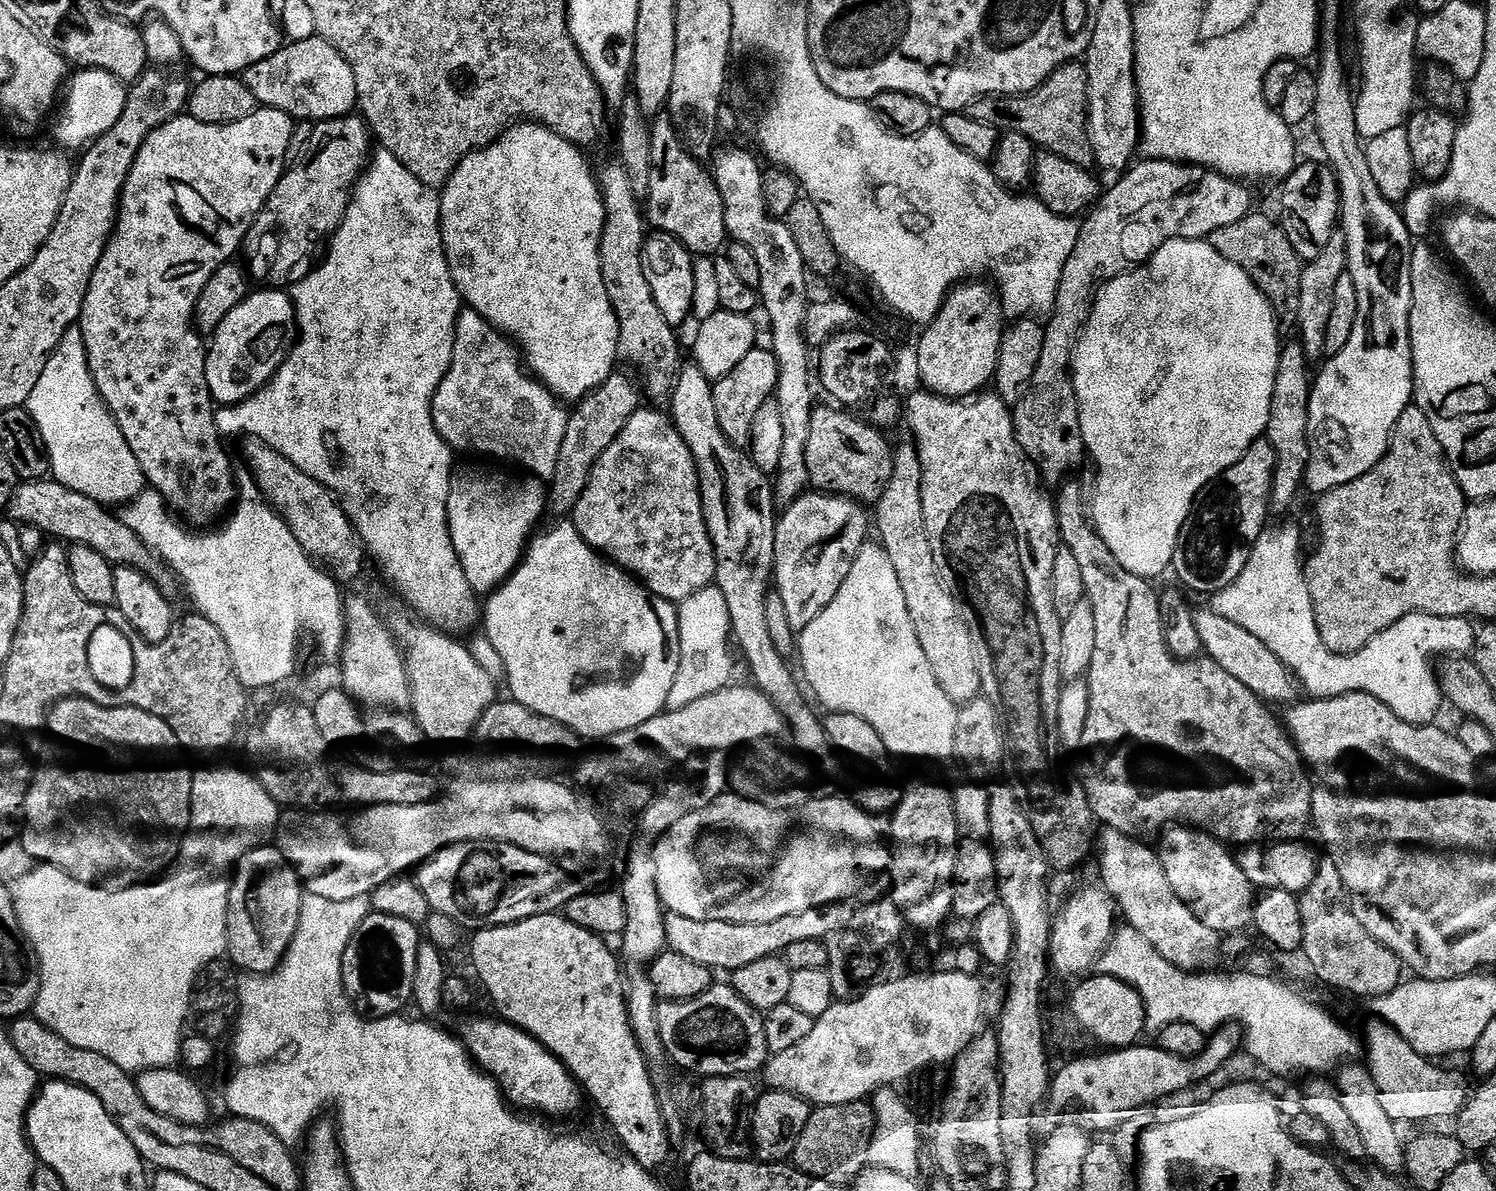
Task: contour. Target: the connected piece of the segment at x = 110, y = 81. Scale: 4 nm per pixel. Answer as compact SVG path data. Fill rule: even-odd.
M85 67L77 72L80 73L77 76L75 73L66 84L66 95L59 109L60 117L56 120L56 136L65 144L63 145L65 149L79 148L80 150L118 122L126 106L129 89L125 81L116 79L114 74L101 68Z

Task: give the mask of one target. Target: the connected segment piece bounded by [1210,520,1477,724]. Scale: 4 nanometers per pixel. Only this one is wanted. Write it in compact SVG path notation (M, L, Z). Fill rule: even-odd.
M1294 521L1285 524L1269 523L1261 536L1252 545L1252 553L1248 555L1246 566L1238 574L1238 578L1227 581L1215 593L1210 601L1213 611L1230 618L1242 630L1250 630L1254 638L1266 642L1274 654L1285 666L1292 671L1292 675L1302 685L1305 693L1313 697L1339 696L1342 692L1368 692L1377 696L1385 706L1400 718L1411 724L1426 724L1435 721L1440 712L1442 693L1437 669L1432 669L1432 655L1435 652L1467 653L1476 641L1477 625L1466 616L1436 616L1432 612L1408 612L1401 620L1396 620L1389 628L1383 628L1375 636L1368 639L1368 643L1356 652L1330 652L1328 647L1320 641L1316 629L1316 619L1312 609L1312 599L1308 583L1301 578L1305 561L1300 560L1300 528Z

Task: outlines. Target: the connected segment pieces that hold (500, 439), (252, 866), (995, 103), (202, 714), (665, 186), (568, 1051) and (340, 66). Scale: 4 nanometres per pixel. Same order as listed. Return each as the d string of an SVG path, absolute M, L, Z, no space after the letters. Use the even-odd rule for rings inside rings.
M468 306L461 311L456 323L450 368L446 370L446 376L442 378L432 399L434 424L452 449L481 452L496 460L513 460L525 468L525 473L551 482L558 466L558 454L562 451L562 438L566 438L570 415L569 409L563 406L561 397L530 374L519 347L505 333L498 331L495 325L475 309Z
M259 846L245 853L234 865L229 886L227 955L237 969L245 968L248 974L274 972L283 962L286 950L298 930L298 918L306 895L306 889L292 863L281 854L279 847L268 847Z
M1083 63L1061 65L1032 92L1017 96L981 96L966 109L968 115L1001 129L1026 134L1037 149L1053 152L1078 166L1091 169L1096 164L1092 143L1088 137L1088 72Z
M202 614L195 615L181 620L179 617L170 634L159 642L145 640L133 628L131 620L122 619L122 626L126 626L130 638L134 638L130 653L132 677L122 678L122 686L116 686L116 694L126 693L129 705L139 705L163 716L181 749L216 752L235 742L248 716L249 689L234 666L232 651L226 646L222 630Z
M661 114L651 121L651 125L652 169L646 197L647 223L653 229L678 238L693 254L719 253L729 235L724 221L722 194L712 179L711 171L685 148L670 117Z
M547 910L541 911L534 916L527 916L525 920L515 920L512 924L493 924L484 926L479 929L480 932L472 940L472 964L476 967L476 976L480 979L482 987L488 991L490 999L496 1003L496 1008L501 1017L507 1020L509 1024L514 1024L521 1028L523 1032L528 1032L535 1040L540 1040L554 1053L559 1060L563 1060L569 1072L576 1078L577 1084L585 1093L592 1095L594 1103L600 1107L600 1112L606 1119L612 1123L612 1128L616 1131L618 1139L624 1143L623 1151L627 1155L635 1158L643 1168L649 1170L657 1170L668 1160L668 1144L670 1145L670 1137L668 1135L668 1127L664 1121L662 1114L662 1106L660 1105L660 1092L656 1087L653 1069L648 1063L648 1059L642 1054L642 1050L636 1041L634 1030L630 1026L630 1018L628 1017L628 1002L626 999L626 980L622 975L622 964L614 953L608 949L609 941L605 937L597 936L595 932L586 930L582 926L578 926L574 922L570 922L568 917L563 914L551 916Z
M319 35L285 43L270 58L247 68L242 79L254 94L257 105L282 110L297 121L333 120L335 116L349 115L358 104L350 62L329 40Z

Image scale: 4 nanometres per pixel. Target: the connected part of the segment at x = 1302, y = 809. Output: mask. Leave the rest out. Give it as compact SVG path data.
M1076 484L1059 485L1060 493L1054 496L1056 505L1056 522L1060 526L1060 538L1063 547L1074 550L1074 558L1078 558L1078 566L1082 570L1082 582L1088 604L1094 610L1094 658L1090 658L1090 666L1086 671L1088 682L1088 713L1086 714L1086 726L1082 730L1080 748L1084 752L1084 765L1078 768L1079 775L1088 801L1092 807L1093 817L1101 820L1101 825L1124 832L1130 837L1136 838L1139 832L1159 833L1167 826L1179 822L1184 826L1191 826L1202 832L1211 832L1221 842L1233 840L1236 846L1247 846L1265 838L1271 828L1284 828L1287 824L1296 824L1299 820L1307 821L1312 815L1312 782L1309 769L1304 763L1300 749L1292 743L1292 737L1282 727L1282 720L1271 712L1269 705L1254 694L1246 685L1234 678L1230 670L1222 670L1218 662L1207 654L1199 654L1191 659L1181 659L1175 656L1166 646L1166 634L1164 623L1160 617L1160 597L1157 589L1152 589L1147 579L1142 576L1130 574L1110 554L1106 542L1096 533L1095 527L1090 523L1090 512L1086 507L1086 496L1080 493Z

